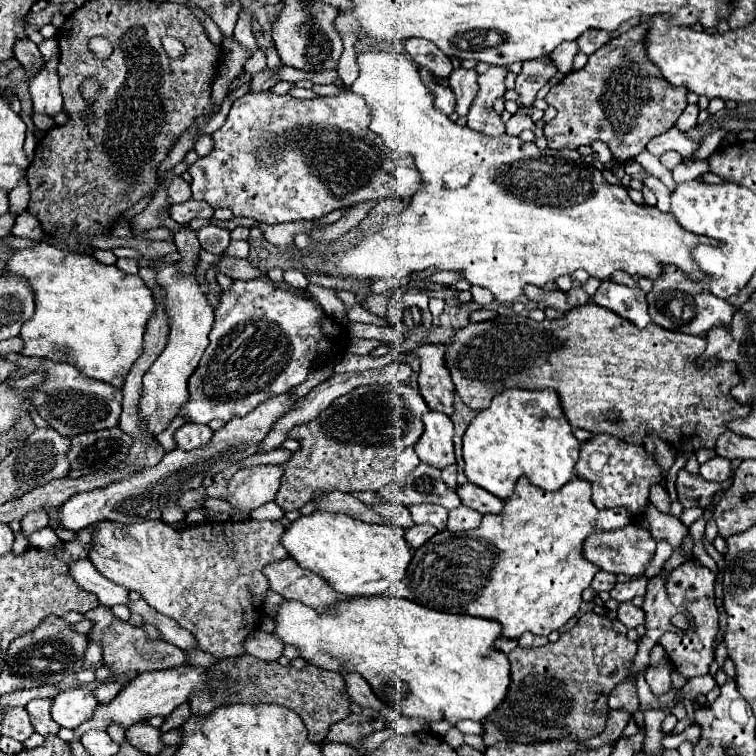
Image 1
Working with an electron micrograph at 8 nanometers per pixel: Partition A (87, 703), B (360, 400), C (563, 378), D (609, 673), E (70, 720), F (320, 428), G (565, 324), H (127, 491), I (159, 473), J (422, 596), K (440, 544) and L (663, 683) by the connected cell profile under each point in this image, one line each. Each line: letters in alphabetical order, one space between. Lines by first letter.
A E
B F
C G
D
H I
J K
L

